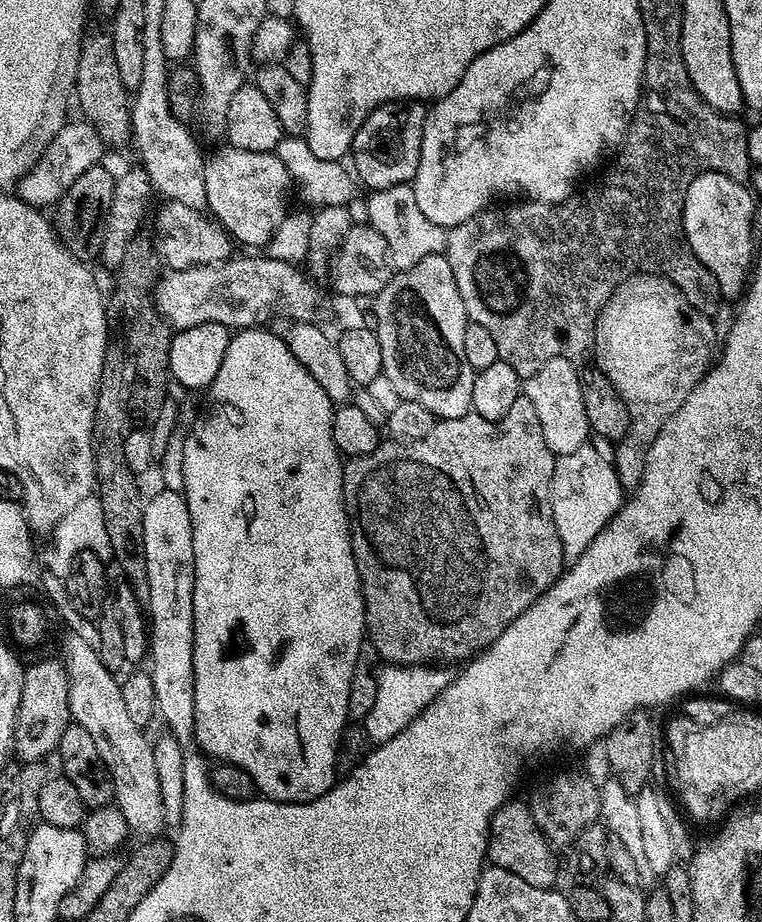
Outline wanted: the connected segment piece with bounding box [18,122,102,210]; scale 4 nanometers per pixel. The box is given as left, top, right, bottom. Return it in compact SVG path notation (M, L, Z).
M87 122L72 123L65 123L64 128L55 136L51 144L41 152L36 165L18 181L19 199L31 208L44 210L47 209L47 204L55 205L64 196L64 191L79 176L86 174L86 170L101 163L102 137L100 133Z

